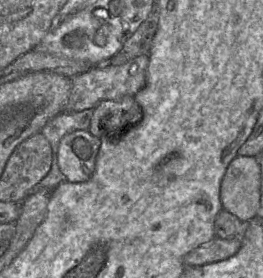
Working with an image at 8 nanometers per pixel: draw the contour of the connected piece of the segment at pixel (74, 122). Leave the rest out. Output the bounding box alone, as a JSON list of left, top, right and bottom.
[39,109,93,159]

